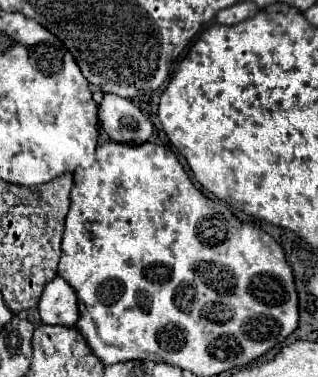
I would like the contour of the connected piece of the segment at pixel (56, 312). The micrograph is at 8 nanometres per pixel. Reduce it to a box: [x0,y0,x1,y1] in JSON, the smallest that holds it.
[38,276,78,328]

